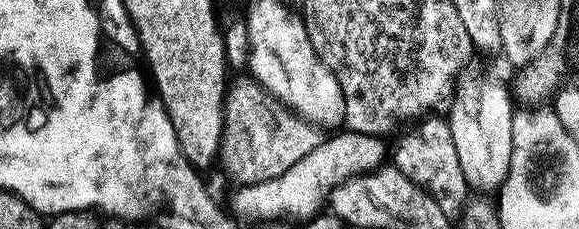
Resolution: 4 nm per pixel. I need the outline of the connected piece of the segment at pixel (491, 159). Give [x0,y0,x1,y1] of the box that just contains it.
[447,83,515,192]

